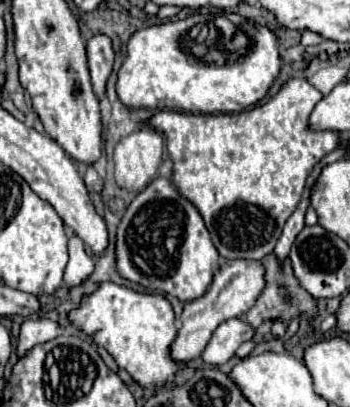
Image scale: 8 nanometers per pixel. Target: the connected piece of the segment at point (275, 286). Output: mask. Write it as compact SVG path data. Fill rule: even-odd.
M270 253L262 259L262 265L266 267L266 289L262 291L260 299L256 301L256 305L244 315L246 321L252 325L252 327L258 327L264 319L284 319L284 321L290 321L294 315L308 315L308 317L314 317L316 315L316 305L314 305L314 299L298 285L294 273L292 273L292 267L290 267L290 261L286 259L286 263L280 267L278 259Z

